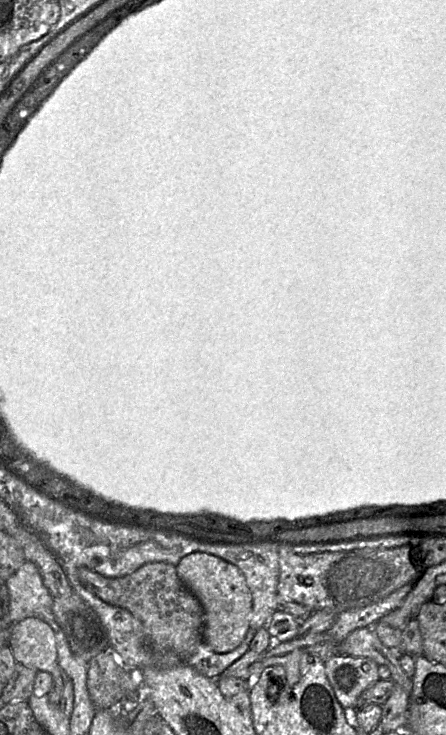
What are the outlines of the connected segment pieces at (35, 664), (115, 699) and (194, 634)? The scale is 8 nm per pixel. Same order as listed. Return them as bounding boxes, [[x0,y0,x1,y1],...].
[[8,617,64,705],[87,651,123,709],[77,562,203,656]]

